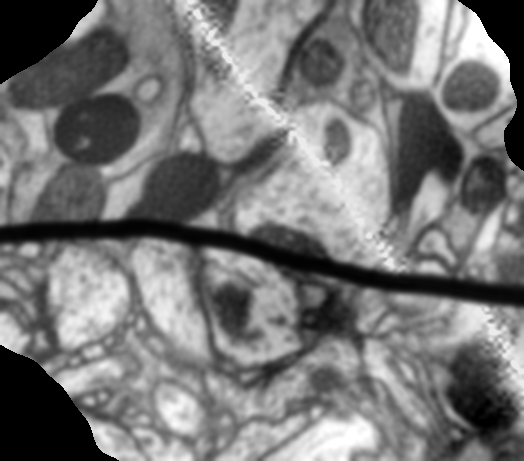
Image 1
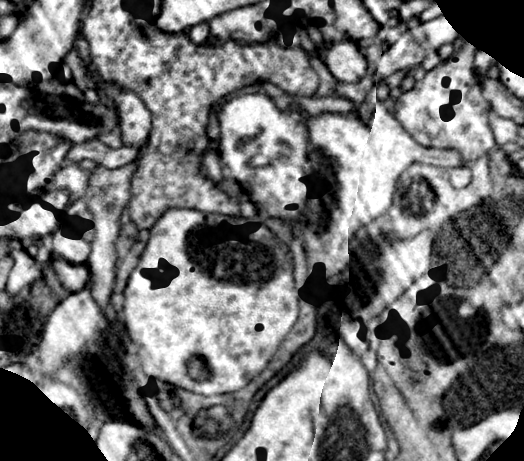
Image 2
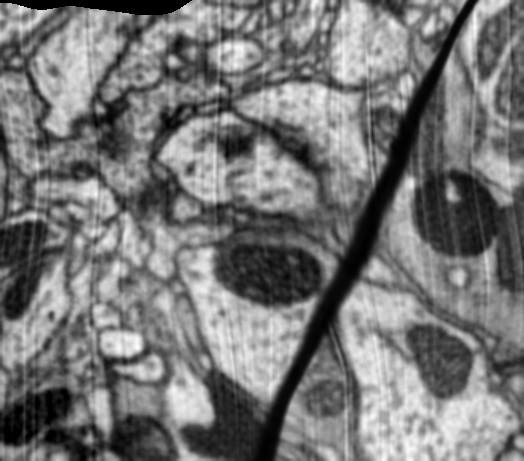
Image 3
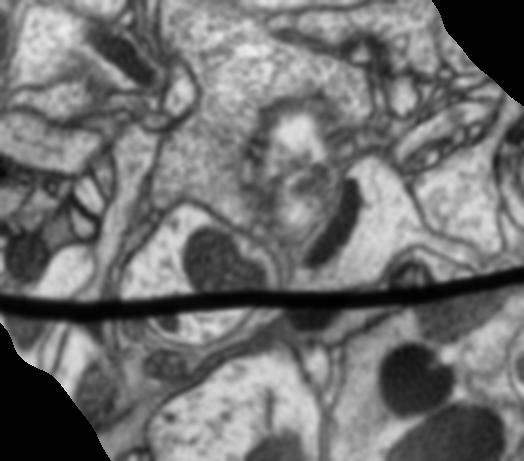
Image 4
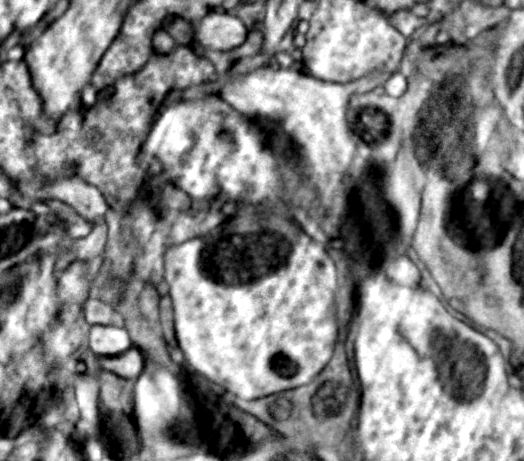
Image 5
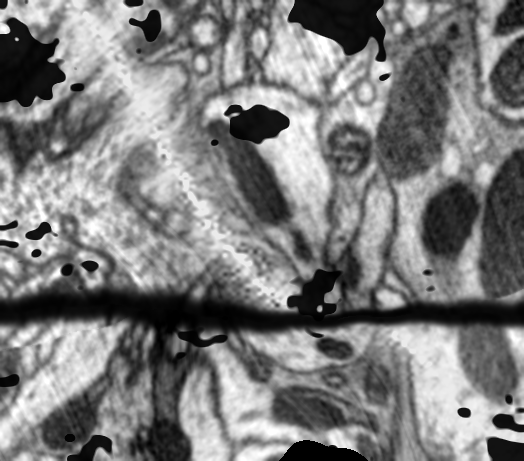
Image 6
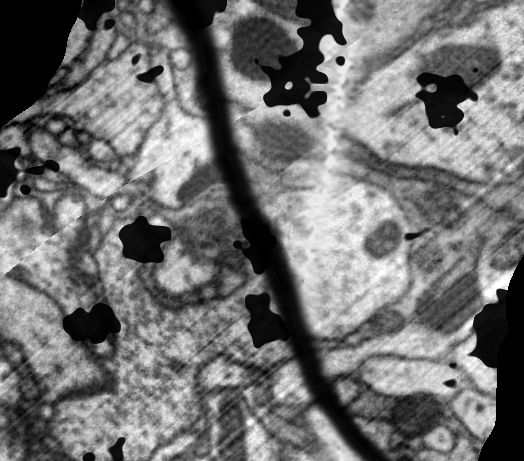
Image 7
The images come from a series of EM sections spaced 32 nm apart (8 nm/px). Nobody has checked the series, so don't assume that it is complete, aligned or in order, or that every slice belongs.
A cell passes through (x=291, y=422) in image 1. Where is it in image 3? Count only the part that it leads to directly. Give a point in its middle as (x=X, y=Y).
(x=188, y=17)

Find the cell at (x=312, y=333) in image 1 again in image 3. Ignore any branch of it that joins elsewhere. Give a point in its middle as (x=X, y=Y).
(x=162, y=173)

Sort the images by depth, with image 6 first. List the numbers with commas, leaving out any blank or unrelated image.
6, 7, 4, 2, 5, 3, 1

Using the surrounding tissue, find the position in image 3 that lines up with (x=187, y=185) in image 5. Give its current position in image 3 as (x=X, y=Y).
(x=199, y=192)

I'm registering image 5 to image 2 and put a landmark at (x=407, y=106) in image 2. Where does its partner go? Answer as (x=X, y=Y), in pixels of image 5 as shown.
(x=313, y=59)

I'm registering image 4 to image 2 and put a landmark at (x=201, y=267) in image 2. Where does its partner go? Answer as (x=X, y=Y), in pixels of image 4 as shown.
(x=192, y=279)

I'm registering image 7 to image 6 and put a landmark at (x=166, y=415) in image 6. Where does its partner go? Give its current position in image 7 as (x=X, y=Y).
(x=388, y=406)

